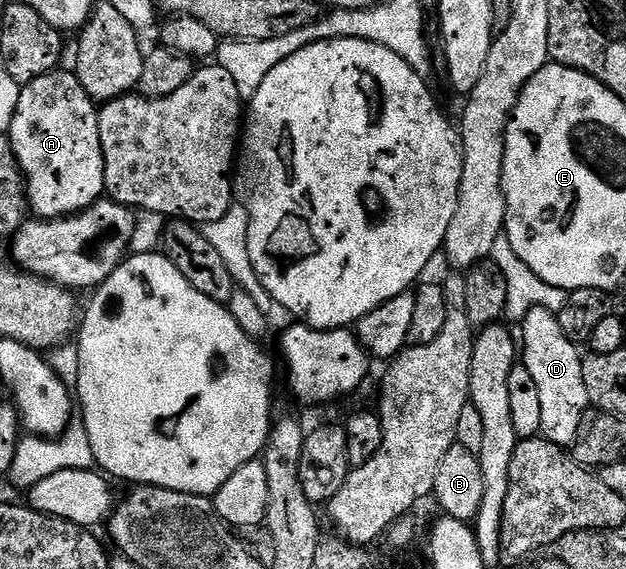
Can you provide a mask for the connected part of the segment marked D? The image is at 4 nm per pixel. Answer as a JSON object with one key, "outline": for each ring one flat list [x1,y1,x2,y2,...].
{"outline":[[536,308,520,321,519,348,523,353,523,363,531,370,539,389,539,399,543,405,543,426,541,436,553,444,572,446,579,434,581,420,590,411,591,405,587,394,587,382,583,382,583,356,578,345,563,334,559,326,557,313,546,308]]}

